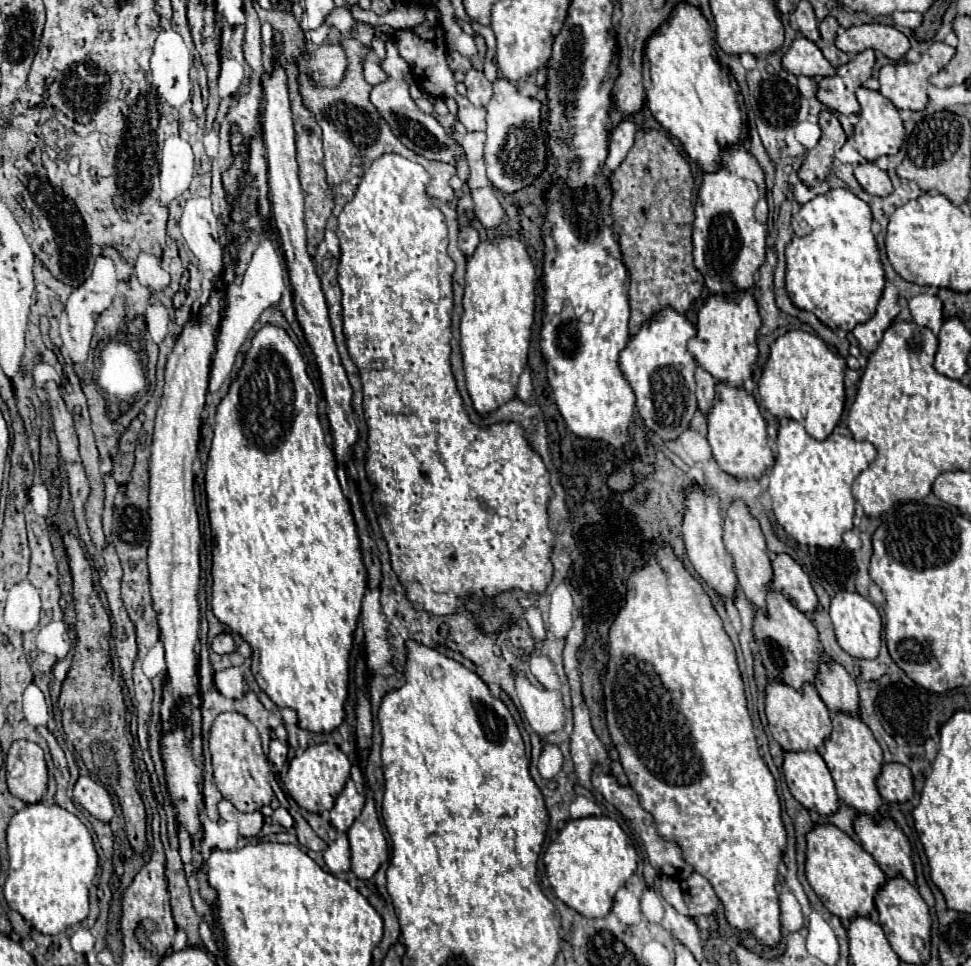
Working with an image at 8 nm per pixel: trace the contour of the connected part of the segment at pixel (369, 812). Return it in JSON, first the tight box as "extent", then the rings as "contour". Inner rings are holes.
{"extent":[347,783,387,879],"contour":[[[365,783],[365,807],[347,831],[351,843],[351,871],[359,879],[371,879],[387,859],[387,841],[377,819],[375,801]]]}

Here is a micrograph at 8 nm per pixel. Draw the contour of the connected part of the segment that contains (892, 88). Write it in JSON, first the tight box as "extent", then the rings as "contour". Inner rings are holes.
{"extent":[879,41,955,111],"contour":[[[935,41],[931,45],[931,51],[921,55],[919,63],[907,63],[907,61],[899,61],[893,65],[885,65],[879,71],[879,83],[881,89],[879,93],[883,97],[887,97],[897,109],[909,109],[909,111],[923,111],[927,107],[927,87],[929,87],[929,77],[937,71],[943,69],[943,65],[949,63],[949,59],[955,55],[955,49]]]}

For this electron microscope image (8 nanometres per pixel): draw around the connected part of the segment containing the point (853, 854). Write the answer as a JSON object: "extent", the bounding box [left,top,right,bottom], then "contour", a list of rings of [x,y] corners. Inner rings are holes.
{"extent":[807,825,887,923],"contour":[[[817,825],[807,835],[807,879],[821,903],[843,923],[849,923],[855,917],[871,917],[871,913],[875,915],[875,895],[887,883],[887,877],[881,867],[877,867],[875,859],[855,839],[851,839],[833,825]]]}

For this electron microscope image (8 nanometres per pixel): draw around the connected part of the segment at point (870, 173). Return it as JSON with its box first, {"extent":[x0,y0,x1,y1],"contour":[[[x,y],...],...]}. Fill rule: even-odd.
{"extent":[855,163,893,195],"contour":[[[861,163],[855,167],[855,177],[857,181],[861,183],[861,187],[871,193],[871,195],[889,195],[893,193],[893,185],[891,185],[891,179],[887,175],[887,171],[879,169],[875,163]]]}

